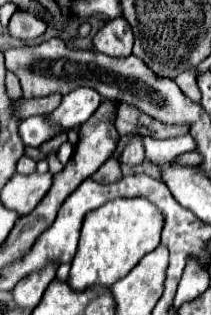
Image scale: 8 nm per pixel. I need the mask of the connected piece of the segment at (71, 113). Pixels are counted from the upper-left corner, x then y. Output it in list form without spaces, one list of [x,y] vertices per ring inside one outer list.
[[[80,87],[64,95],[62,103],[52,113],[28,117],[20,123],[20,137],[24,145],[38,149],[46,141],[80,127],[92,117],[100,101],[102,97],[98,91],[88,91],[88,87]]]

